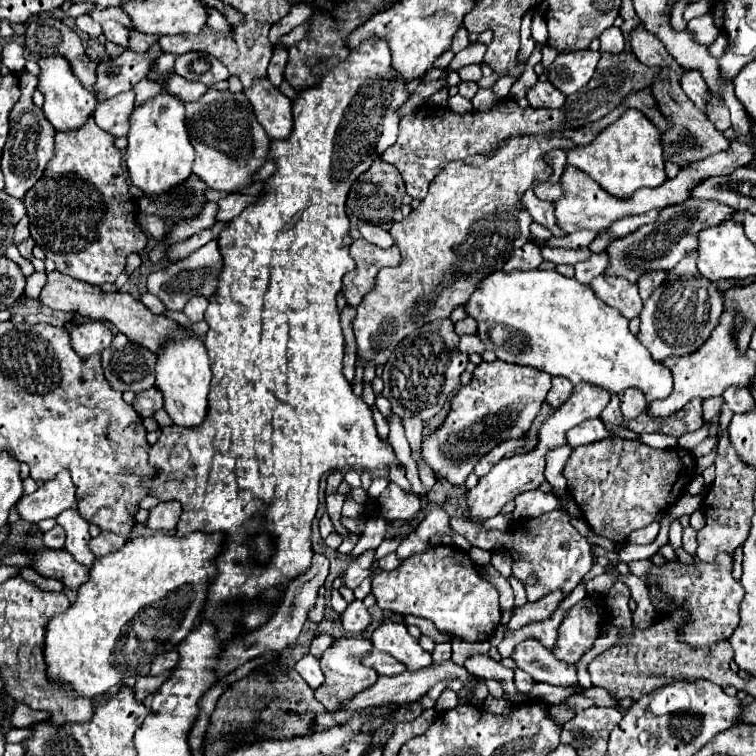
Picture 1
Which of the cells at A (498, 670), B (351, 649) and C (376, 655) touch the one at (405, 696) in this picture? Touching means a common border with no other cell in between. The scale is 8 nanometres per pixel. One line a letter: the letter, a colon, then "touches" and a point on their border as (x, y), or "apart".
A: touches (468, 671)
B: touches (358, 692)
C: touches (391, 675)

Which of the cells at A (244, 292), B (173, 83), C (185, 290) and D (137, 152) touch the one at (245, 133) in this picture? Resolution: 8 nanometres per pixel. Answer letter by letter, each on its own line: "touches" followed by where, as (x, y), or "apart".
A: touches (268, 149)
B: touches (197, 99)
C: apart
D: touches (188, 137)

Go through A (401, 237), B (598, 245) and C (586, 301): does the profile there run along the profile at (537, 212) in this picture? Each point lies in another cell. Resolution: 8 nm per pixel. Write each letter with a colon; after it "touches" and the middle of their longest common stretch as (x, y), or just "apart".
A: touches (536, 196)
B: apart
C: apart

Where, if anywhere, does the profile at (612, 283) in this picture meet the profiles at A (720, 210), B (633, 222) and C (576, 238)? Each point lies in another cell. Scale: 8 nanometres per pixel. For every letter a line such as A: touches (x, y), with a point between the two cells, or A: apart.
A: touches (621, 277)
B: apart
C: apart

